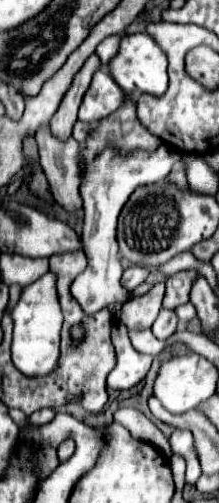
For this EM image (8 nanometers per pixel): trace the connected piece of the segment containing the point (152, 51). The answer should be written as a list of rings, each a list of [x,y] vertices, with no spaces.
[[[148,32],[126,34],[120,42],[118,56],[114,56],[114,60],[108,64],[110,74],[126,94],[138,92],[138,94],[152,94],[152,96],[162,96],[168,90],[166,66],[168,66],[166,54]]]

